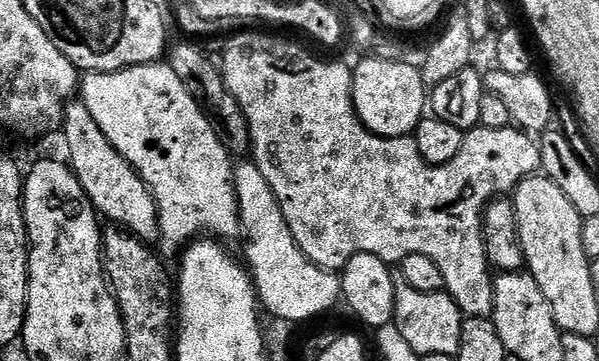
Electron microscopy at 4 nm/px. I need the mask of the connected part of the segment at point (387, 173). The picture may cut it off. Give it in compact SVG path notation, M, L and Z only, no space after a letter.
M241 32L233 36L225 44L225 53L219 59L221 75L225 78L227 90L239 102L243 114L247 118L249 127L249 146L251 149L251 160L259 166L259 174L267 178L267 186L271 186L271 194L279 202L279 210L283 210L283 218L287 218L287 226L303 254L315 266L325 269L326 272L340 273L345 263L355 254L366 252L375 254L375 258L385 261L390 266L400 265L403 258L411 254L427 254L439 271L443 273L444 291L449 293L450 298L457 303L462 317L487 316L492 317L495 306L493 294L494 273L489 267L489 259L483 246L483 234L481 233L481 216L485 213L485 207L494 198L504 197L512 193L520 180L526 180L534 175L541 167L541 145L530 133L516 127L510 126L503 130L487 130L480 126L470 128L465 132L463 150L451 158L446 164L430 165L419 154L419 146L413 140L412 135L407 136L377 136L369 131L365 124L357 116L353 105L353 68L345 64L328 64L309 52L293 52L293 44L284 40L281 36L268 36L265 32Z

